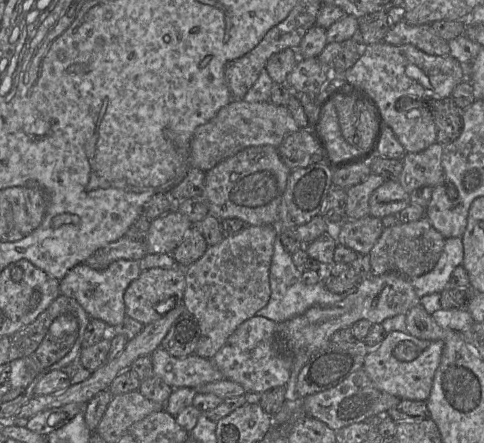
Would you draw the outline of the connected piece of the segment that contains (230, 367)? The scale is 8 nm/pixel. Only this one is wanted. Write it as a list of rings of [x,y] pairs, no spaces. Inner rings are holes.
[[[258,315],[239,325],[211,360],[224,379],[240,384],[246,393],[263,393],[285,386],[292,367],[292,357],[280,348],[277,323]]]

